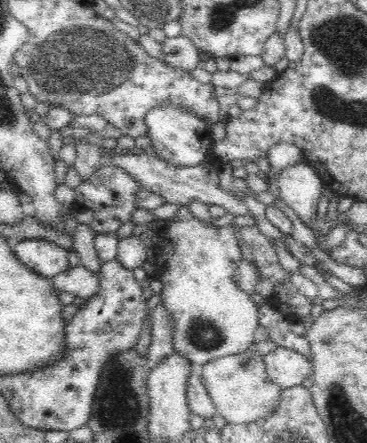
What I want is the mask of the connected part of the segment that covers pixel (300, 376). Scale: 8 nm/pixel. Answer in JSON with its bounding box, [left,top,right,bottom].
[264,346,312,389]

